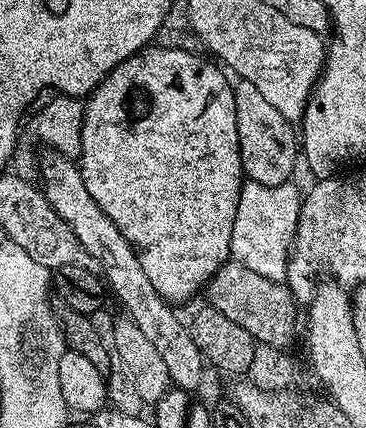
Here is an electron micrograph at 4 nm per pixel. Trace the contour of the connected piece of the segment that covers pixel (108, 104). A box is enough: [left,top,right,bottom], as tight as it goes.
[79,46,243,302]

